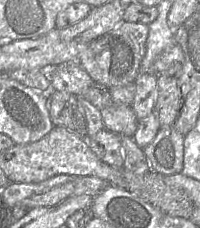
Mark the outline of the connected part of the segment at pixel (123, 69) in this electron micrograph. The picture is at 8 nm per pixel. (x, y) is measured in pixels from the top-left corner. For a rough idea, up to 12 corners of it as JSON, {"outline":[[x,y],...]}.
{"outline":[[123,20],[77,62],[107,88],[140,74],[147,24]]}

